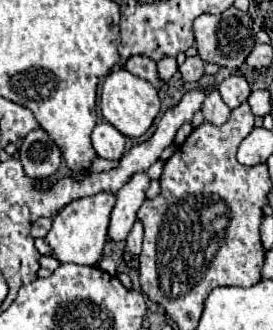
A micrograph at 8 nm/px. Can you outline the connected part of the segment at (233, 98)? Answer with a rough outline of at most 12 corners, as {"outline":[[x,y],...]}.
{"outline":[[231,74],[219,84],[229,108],[249,98],[245,76]]}

